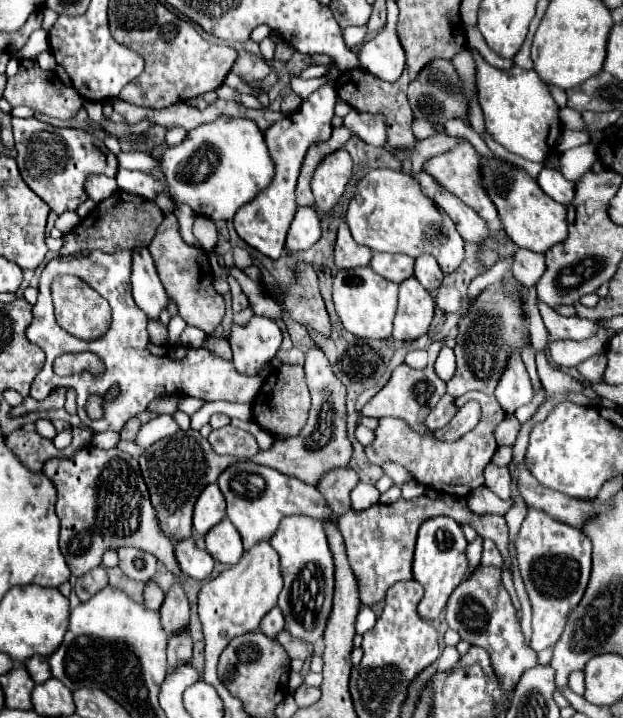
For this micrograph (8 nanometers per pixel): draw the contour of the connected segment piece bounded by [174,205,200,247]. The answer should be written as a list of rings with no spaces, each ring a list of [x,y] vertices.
[[[176,205],[174,209],[174,215],[178,217],[180,221],[180,229],[182,229],[182,237],[190,243],[190,245],[196,245],[200,247],[200,243],[196,241],[196,237],[192,235],[192,223],[194,223],[194,211],[188,207],[188,205]]]

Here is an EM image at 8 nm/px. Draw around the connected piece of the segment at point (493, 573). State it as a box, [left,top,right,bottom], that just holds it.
[446,565,536,689]

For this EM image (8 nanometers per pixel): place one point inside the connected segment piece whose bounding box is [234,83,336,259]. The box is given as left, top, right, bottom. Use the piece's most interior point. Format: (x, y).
(263, 223)

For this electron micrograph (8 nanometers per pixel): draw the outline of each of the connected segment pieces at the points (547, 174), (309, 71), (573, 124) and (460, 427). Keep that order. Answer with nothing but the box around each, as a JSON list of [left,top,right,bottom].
[[538,167,574,205],[298,65,333,79],[558,107,582,131],[435,401,480,441]]

